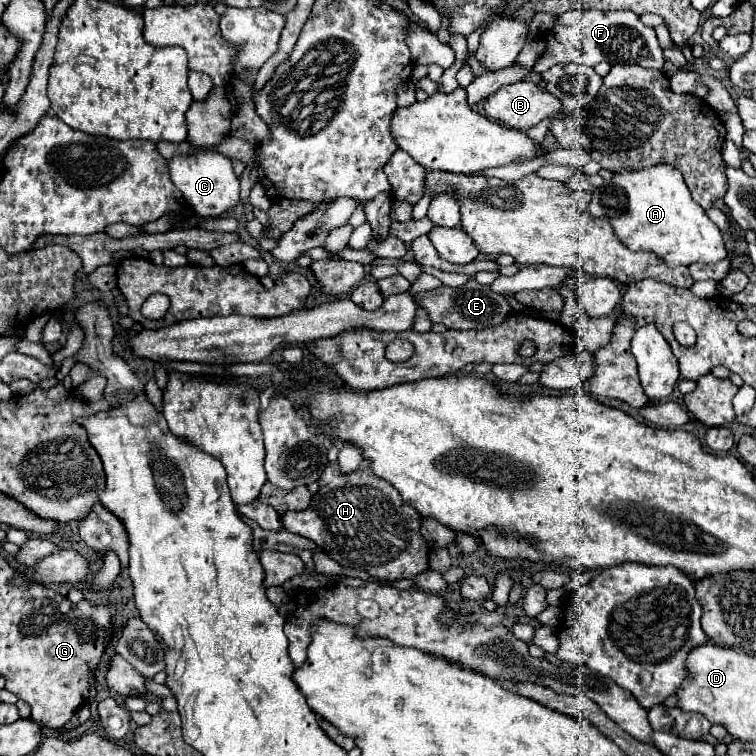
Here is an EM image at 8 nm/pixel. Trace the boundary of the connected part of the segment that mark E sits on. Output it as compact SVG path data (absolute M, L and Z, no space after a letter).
M470 278L464 286L458 288L440 286L422 294L414 294L414 300L416 304L422 302L432 322L442 322L450 330L484 330L488 326L500 326L512 312L512 306L502 294L492 292L490 286L478 284L474 278Z

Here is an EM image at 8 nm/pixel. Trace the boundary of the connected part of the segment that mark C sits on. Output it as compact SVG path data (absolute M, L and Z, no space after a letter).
M196 152L196 154L176 154L168 160L168 172L174 186L184 194L192 210L202 218L218 218L226 210L240 204L240 180L232 170L230 158L218 152Z

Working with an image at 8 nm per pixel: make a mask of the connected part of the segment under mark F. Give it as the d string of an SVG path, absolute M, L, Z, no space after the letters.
M570 10L556 18L554 28L544 34L546 50L536 60L534 72L544 72L554 64L566 64L566 62L578 62L586 66L596 66L598 62L610 62L610 64L638 64L642 68L654 68L664 72L666 78L670 74L664 70L664 56L662 48L656 40L654 28L644 26L640 18L634 12L628 10L614 10L614 12L602 12L602 10Z

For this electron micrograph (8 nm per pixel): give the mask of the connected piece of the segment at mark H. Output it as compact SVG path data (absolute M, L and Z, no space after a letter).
M330 462L320 476L320 490L318 490L318 510L306 508L302 512L286 512L282 516L282 526L298 536L304 536L318 544L322 550L328 552L332 560L342 564L344 568L360 568L368 572L372 578L380 580L402 580L414 578L420 572L428 570L428 546L420 534L420 520L422 516L408 504L402 502L400 494L382 478L378 478L370 470L370 462L362 462L354 472L344 474L338 462Z

